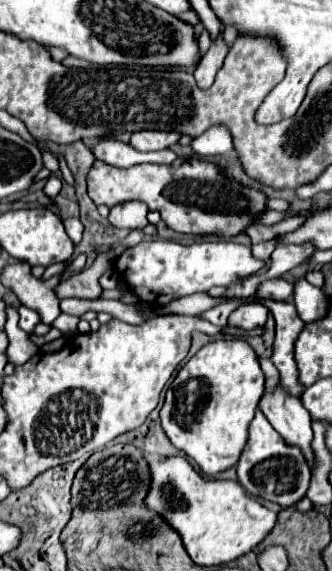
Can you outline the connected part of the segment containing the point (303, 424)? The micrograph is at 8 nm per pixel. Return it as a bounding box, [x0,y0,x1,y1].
[260,386,316,468]

